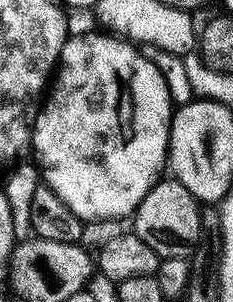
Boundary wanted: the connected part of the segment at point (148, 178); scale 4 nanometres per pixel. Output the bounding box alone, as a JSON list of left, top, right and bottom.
[31,33,175,225]

